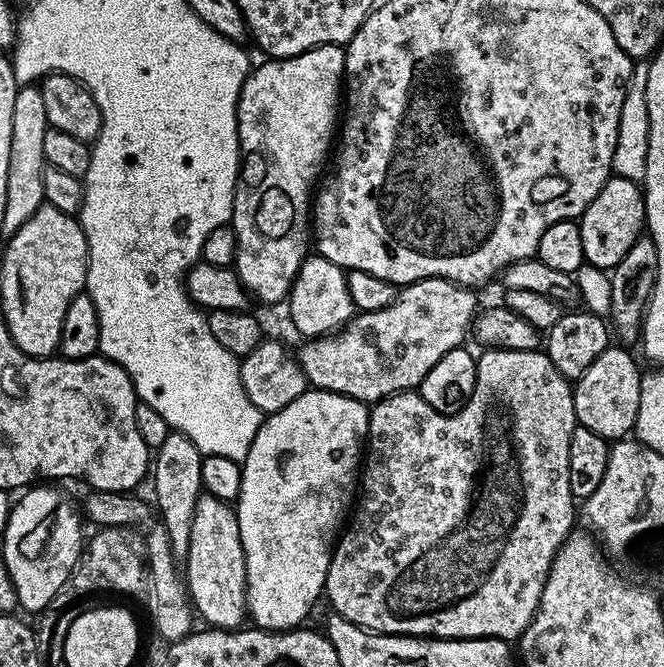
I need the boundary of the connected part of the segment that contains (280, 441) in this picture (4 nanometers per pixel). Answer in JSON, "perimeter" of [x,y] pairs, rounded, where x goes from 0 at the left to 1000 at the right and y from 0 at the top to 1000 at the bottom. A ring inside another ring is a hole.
{"perimeter":[[[461,585],[453,594],[443,597],[443,603],[437,603],[437,609],[425,609],[425,615],[399,622],[389,651],[383,651],[383,663],[377,669],[373,684],[364,691],[364,729],[360,745],[352,756],[352,766],[358,777],[361,805],[370,831],[373,924],[384,940],[407,948],[431,948],[441,942],[450,942],[462,931],[458,928],[462,927],[464,916],[474,909],[476,898],[483,898],[488,894],[488,874],[500,841],[500,823],[539,738],[539,709],[545,702],[545,661],[554,651],[556,616],[556,607],[547,606],[544,600],[535,600],[508,588]]]}

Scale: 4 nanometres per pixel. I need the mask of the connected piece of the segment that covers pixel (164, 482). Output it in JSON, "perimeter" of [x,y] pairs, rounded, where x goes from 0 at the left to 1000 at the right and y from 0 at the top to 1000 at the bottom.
{"perimeter":[[[264,645],[255,646],[250,661],[245,663],[244,669],[241,672],[238,672],[232,681],[232,691],[229,696],[229,718],[232,717],[232,741],[235,744],[235,750],[232,748],[232,756],[233,756],[238,774],[239,774],[239,768],[241,768],[241,774],[244,777],[244,780],[241,780],[242,787],[245,789],[245,792],[248,792],[252,795],[252,804],[256,807],[258,828],[268,843],[274,843],[274,841],[280,840],[283,835],[283,831],[285,831],[286,789],[291,787],[292,765],[295,763],[297,753],[301,748],[301,745],[304,742],[304,736],[306,736],[306,720],[303,717],[304,696],[306,696],[304,679],[301,676],[298,676],[297,670],[292,669],[292,666],[289,663],[286,663],[286,660],[283,657],[280,657],[271,648],[267,648]]]}

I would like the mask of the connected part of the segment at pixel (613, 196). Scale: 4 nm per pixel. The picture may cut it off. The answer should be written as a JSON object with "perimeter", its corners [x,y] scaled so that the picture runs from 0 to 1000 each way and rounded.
{"perimeter":[[[926,261],[917,264],[913,279],[901,285],[901,297],[895,297],[895,303],[889,303],[889,309],[883,309],[880,319],[870,325],[870,334],[881,391],[898,402],[928,402],[973,342],[965,277],[949,267]]]}

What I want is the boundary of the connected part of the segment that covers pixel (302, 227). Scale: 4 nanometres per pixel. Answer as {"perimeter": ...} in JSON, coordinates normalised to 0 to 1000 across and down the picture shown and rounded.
{"perimeter":[[[492,66],[447,84],[399,88],[399,96],[387,102],[384,97],[375,106],[361,136],[355,175],[364,238],[346,331],[355,348],[352,405],[361,412],[363,427],[398,456],[432,451],[449,405],[467,381],[467,325],[473,318],[476,262],[488,238],[492,234],[495,238],[509,198],[509,175],[515,168],[518,79],[514,67]]]}

